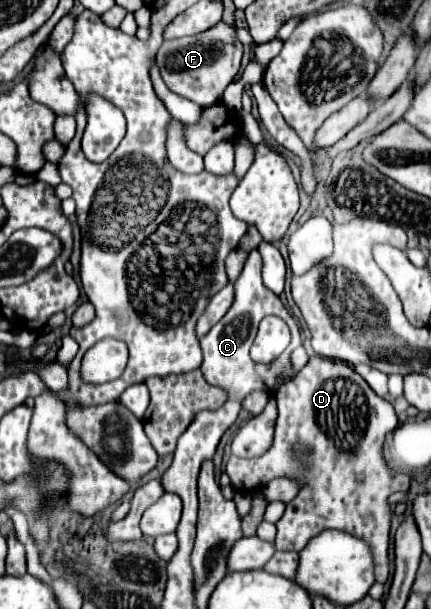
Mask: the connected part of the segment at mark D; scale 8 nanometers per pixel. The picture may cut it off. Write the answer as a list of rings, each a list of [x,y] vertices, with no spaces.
[[[311,356],[309,362],[305,364],[299,374],[287,382],[285,386],[279,388],[281,392],[277,394],[277,410],[279,418],[275,424],[275,440],[273,446],[267,450],[267,454],[253,458],[253,460],[241,460],[241,458],[229,458],[225,472],[231,478],[231,486],[235,490],[249,490],[251,486],[265,486],[271,478],[279,478],[279,474],[299,474],[299,458],[295,454],[295,446],[305,446],[305,454],[309,456],[309,462],[313,468],[309,468],[315,478],[311,478],[311,486],[303,486],[299,490],[299,496],[295,496],[287,508],[285,514],[277,522],[277,538],[275,546],[279,550],[295,550],[301,552],[311,538],[321,534],[327,528],[339,528],[345,530],[366,542],[371,542],[373,554],[375,554],[375,578],[377,582],[387,582],[389,578],[389,530],[391,530],[391,518],[393,510],[388,503],[389,494],[393,492],[407,492],[411,484],[411,476],[407,474],[397,474],[387,468],[383,460],[383,442],[387,432],[397,428],[397,414],[393,406],[379,398],[369,384],[345,362],[339,360],[329,360],[329,358],[319,358]]]

